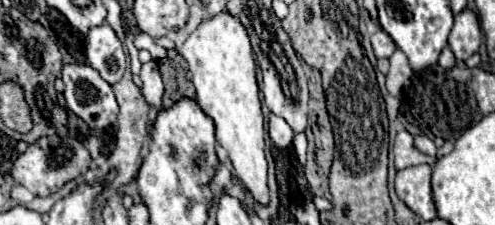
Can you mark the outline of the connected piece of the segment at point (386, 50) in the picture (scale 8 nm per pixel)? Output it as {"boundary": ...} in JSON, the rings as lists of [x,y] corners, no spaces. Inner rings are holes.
{"boundary":[[[379,29],[379,31],[373,33],[373,37],[371,37],[371,45],[373,45],[373,53],[375,53],[377,59],[391,57],[393,51],[397,49],[395,43],[393,43],[393,39],[391,39],[383,29]]]}

